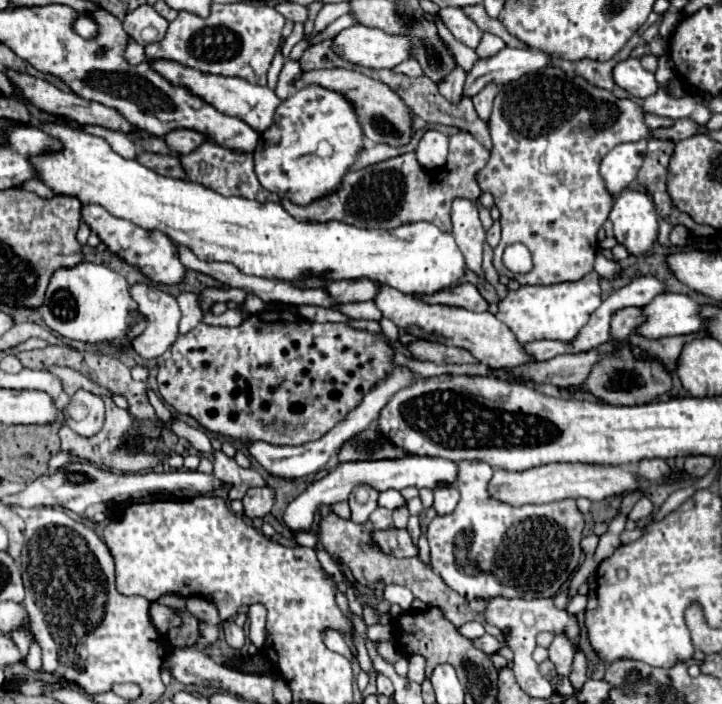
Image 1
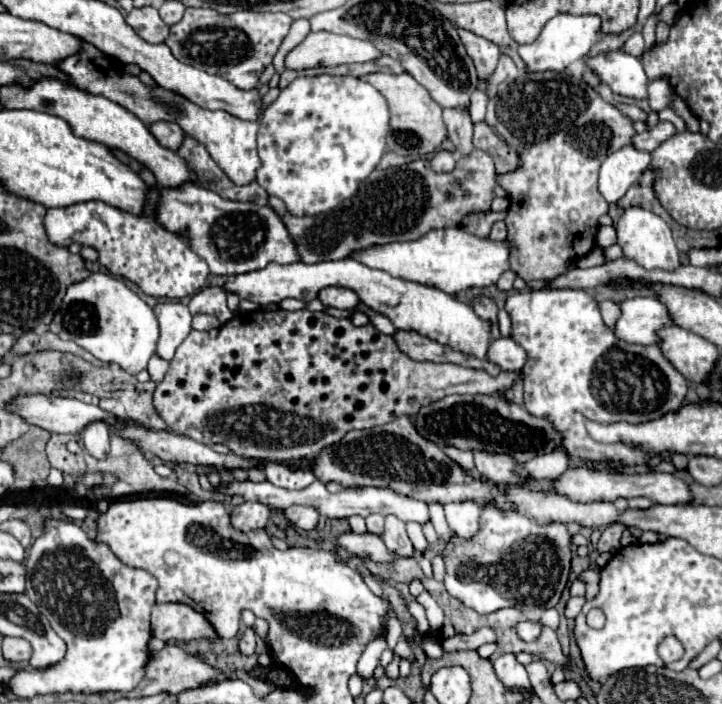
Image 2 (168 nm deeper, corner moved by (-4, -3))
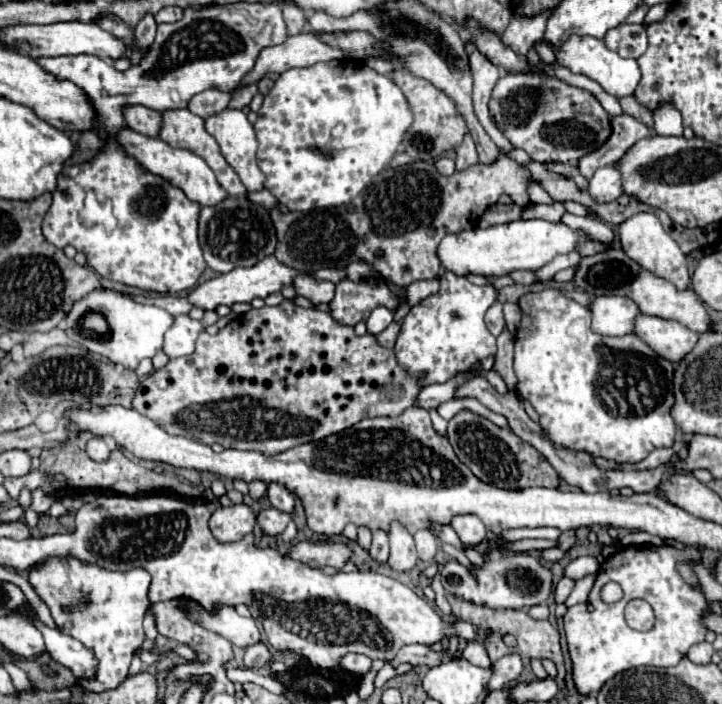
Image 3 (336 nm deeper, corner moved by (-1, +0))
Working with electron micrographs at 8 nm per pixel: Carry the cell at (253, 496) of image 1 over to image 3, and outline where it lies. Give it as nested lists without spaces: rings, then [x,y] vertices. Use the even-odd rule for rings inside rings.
[[[235,504],[229,508],[219,506],[209,520],[209,528],[219,542],[235,542],[249,534],[255,522],[257,512],[247,504]]]

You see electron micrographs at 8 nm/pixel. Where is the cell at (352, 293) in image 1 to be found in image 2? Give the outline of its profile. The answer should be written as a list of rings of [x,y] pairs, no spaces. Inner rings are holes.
[[[324,287],[318,293],[318,299],[326,307],[336,307],[336,309],[354,309],[360,303],[356,293],[352,293],[350,289],[344,289],[344,287]]]

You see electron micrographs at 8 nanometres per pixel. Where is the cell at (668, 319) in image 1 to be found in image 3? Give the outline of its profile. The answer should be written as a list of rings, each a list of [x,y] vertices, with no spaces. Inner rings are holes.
[[[597,296],[591,302],[593,330],[601,336],[625,336],[641,314],[639,306],[625,296]]]

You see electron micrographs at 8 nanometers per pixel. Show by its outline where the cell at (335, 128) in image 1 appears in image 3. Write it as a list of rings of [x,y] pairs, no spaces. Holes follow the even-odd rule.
[[[333,60],[333,62],[319,62],[315,66],[309,68],[293,68],[283,72],[275,86],[271,88],[271,92],[265,96],[263,106],[259,110],[259,118],[255,122],[255,132],[257,132],[257,140],[259,140],[259,150],[257,150],[257,162],[259,168],[265,174],[265,188],[291,212],[309,212],[315,208],[333,208],[333,206],[341,206],[347,204],[349,200],[353,200],[369,182],[373,176],[377,176],[393,158],[393,154],[397,152],[407,128],[411,126],[413,118],[411,118],[411,110],[409,104],[405,100],[405,96],[401,94],[401,90],[391,82],[389,76],[377,74],[375,70],[367,68],[363,62],[357,60]]]

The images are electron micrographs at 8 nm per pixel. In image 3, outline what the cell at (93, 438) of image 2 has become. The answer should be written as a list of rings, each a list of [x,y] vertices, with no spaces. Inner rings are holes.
[[[91,438],[91,440],[87,442],[87,454],[89,454],[89,458],[95,460],[95,462],[107,460],[107,458],[109,458],[109,452],[111,452],[111,448],[109,448],[109,444],[107,444],[103,438]]]

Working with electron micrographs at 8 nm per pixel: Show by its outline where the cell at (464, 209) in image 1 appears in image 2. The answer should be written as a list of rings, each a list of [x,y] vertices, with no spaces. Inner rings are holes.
[[[488,211],[488,213],[472,213],[468,217],[464,217],[464,229],[468,229],[468,233],[472,235],[478,235],[478,237],[488,237],[490,233],[490,227],[494,221],[501,221],[507,215],[507,211],[503,212],[493,212]]]

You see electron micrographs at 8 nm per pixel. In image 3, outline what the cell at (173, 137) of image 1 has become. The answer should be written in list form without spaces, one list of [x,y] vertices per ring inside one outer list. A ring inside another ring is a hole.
[[[127,106],[125,124],[135,132],[157,138],[159,130],[161,130],[161,114],[151,108],[145,108],[145,106]]]

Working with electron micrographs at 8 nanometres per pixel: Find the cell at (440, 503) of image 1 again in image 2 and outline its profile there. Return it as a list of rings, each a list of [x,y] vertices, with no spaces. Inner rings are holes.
[[[472,501],[466,503],[452,503],[446,505],[446,521],[448,527],[462,539],[472,539],[478,533],[478,523],[480,523],[480,507]]]

